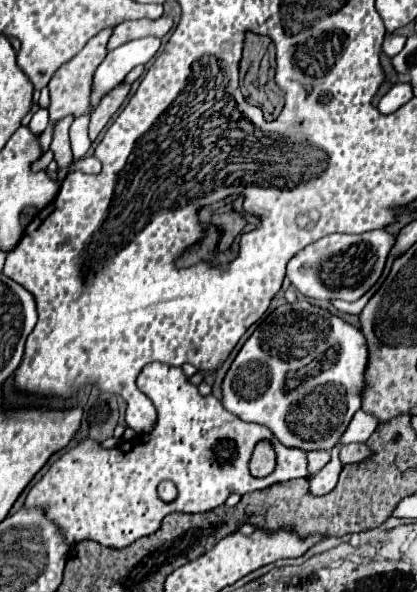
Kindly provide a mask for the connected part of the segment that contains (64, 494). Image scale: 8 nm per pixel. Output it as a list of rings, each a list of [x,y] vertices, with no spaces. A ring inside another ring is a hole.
[[[147,364],[137,378],[139,390],[153,402],[157,408],[157,424],[149,434],[137,434],[129,442],[121,442],[119,446],[107,450],[95,440],[83,440],[77,446],[69,448],[61,458],[57,458],[49,472],[29,490],[25,506],[47,506],[47,516],[55,520],[55,524],[65,530],[67,544],[75,544],[79,540],[95,540],[107,548],[125,548],[137,538],[149,536],[159,530],[161,520],[171,512],[209,512],[221,504],[231,494],[247,494],[255,490],[269,488],[279,482],[287,482],[293,478],[305,478],[307,472],[307,452],[281,446],[281,442],[259,424],[249,424],[239,420],[235,414],[223,408],[223,404],[213,396],[201,396],[197,386],[189,382],[189,378],[181,372],[181,368],[173,368],[167,364]],[[269,440],[277,452],[277,468],[263,480],[257,480],[249,474],[249,458],[257,442]],[[163,480],[175,482],[179,496],[175,502],[165,504],[157,496],[157,484]]]

